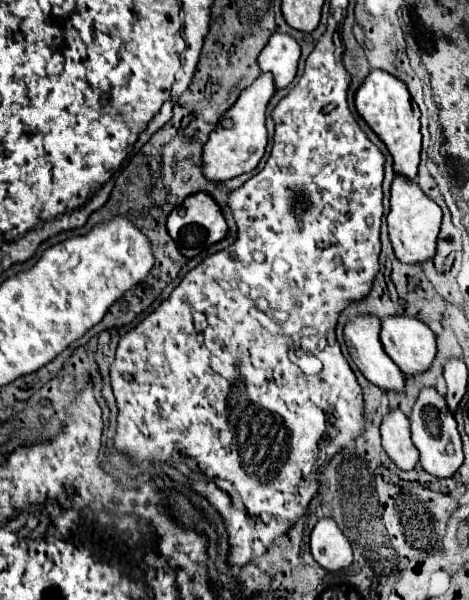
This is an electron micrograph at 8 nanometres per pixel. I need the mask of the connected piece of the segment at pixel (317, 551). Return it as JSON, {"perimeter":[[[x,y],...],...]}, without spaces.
{"perimeter":[[[323,517],[317,521],[311,533],[311,553],[319,565],[327,571],[339,571],[351,565],[353,549],[345,533],[341,533],[339,525],[331,517]]]}

